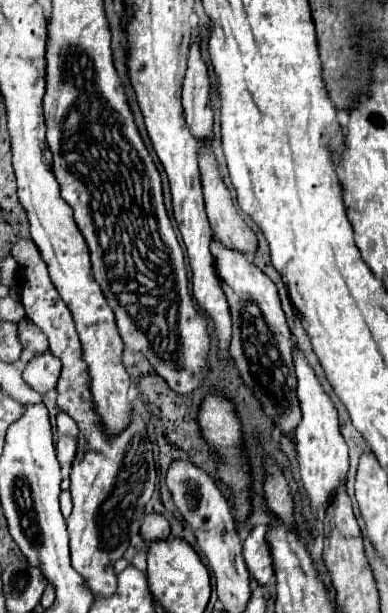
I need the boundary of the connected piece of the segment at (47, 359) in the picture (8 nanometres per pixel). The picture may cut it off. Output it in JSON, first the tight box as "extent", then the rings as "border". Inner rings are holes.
{"extent":[22,352,60,394],"border":[[[50,352],[30,360],[22,372],[24,382],[36,390],[38,394],[46,394],[52,390],[60,376],[60,360],[56,360]]]}

